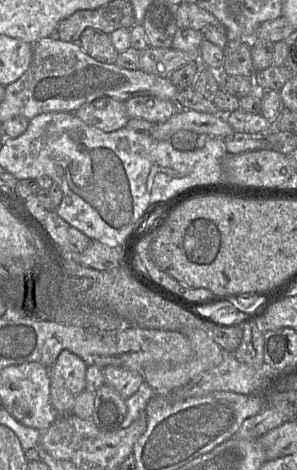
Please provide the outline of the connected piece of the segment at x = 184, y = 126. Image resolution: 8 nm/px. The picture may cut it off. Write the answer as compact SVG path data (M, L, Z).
M178 109L167 121L155 124L151 136L157 140L170 141L172 135L179 130L190 130L223 139L235 132L224 114Z

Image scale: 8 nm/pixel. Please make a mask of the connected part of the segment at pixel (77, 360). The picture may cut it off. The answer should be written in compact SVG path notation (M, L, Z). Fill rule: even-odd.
M62 350L49 369L50 385L51 380L54 380L56 384L64 385L76 396L85 390L87 367L79 356L68 350Z

